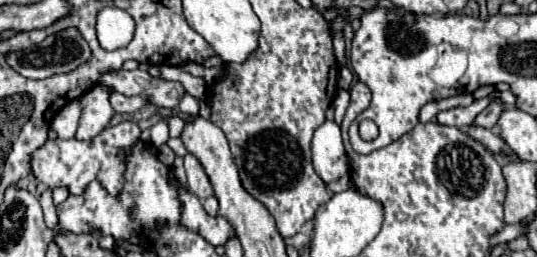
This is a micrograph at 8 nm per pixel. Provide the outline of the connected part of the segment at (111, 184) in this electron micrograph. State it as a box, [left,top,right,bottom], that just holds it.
[31,121,139,195]

